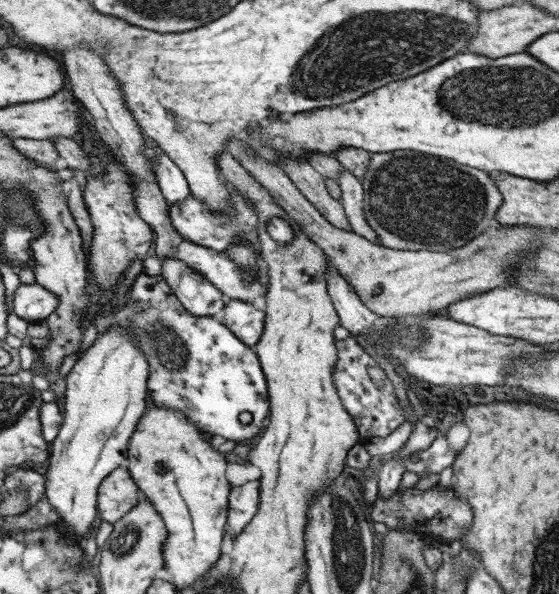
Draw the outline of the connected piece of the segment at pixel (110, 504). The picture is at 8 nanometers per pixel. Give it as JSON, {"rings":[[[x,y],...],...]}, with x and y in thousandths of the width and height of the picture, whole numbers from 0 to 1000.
{"rings":[[[222,783],[208,786],[174,822],[174,859],[182,877],[208,879],[247,843],[250,828]]]}

